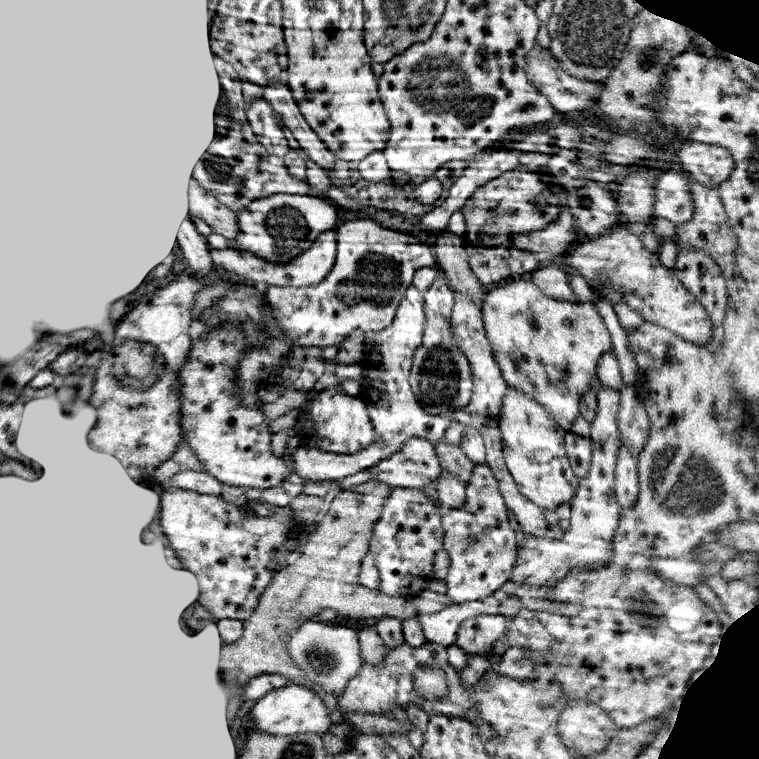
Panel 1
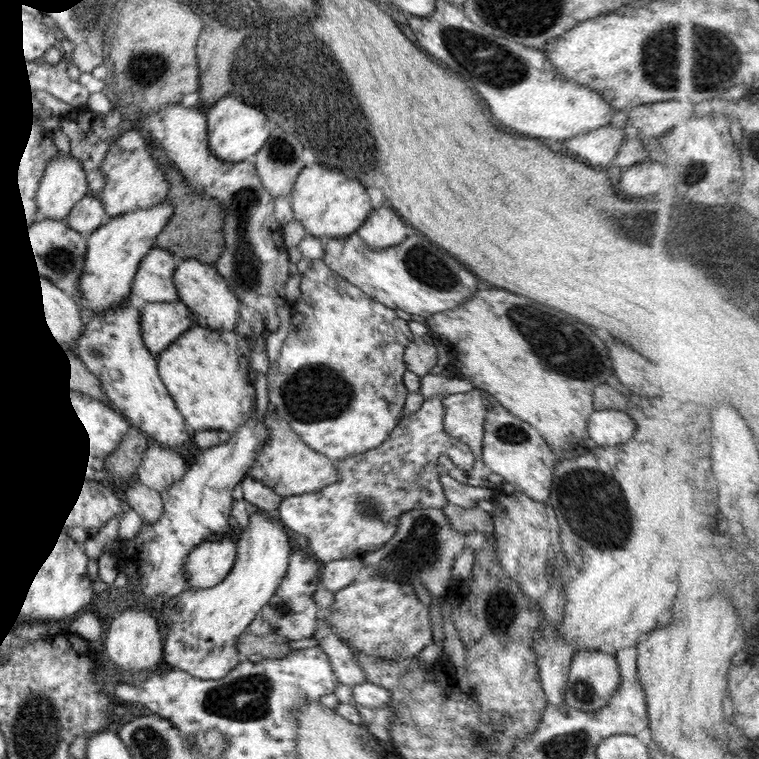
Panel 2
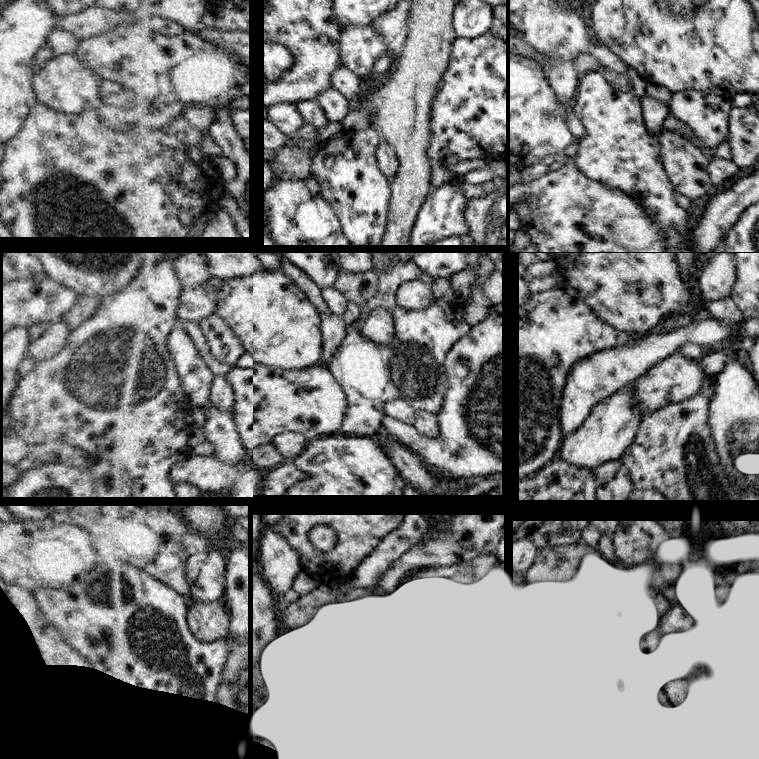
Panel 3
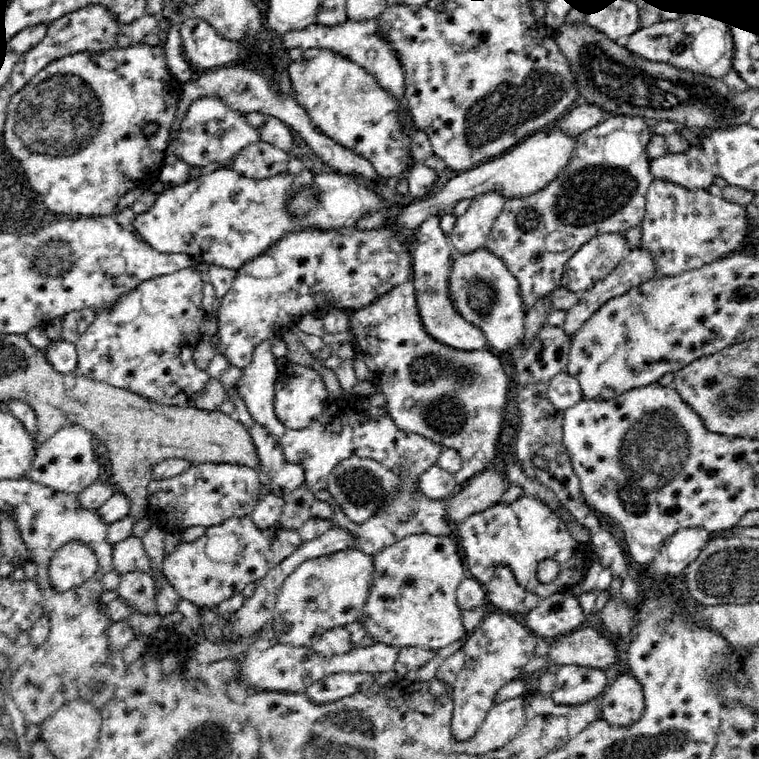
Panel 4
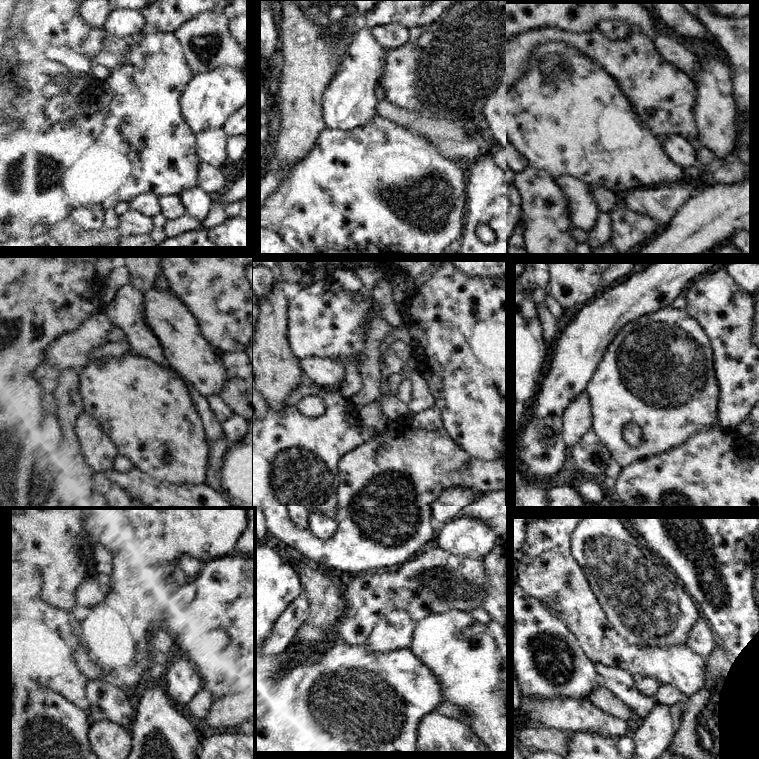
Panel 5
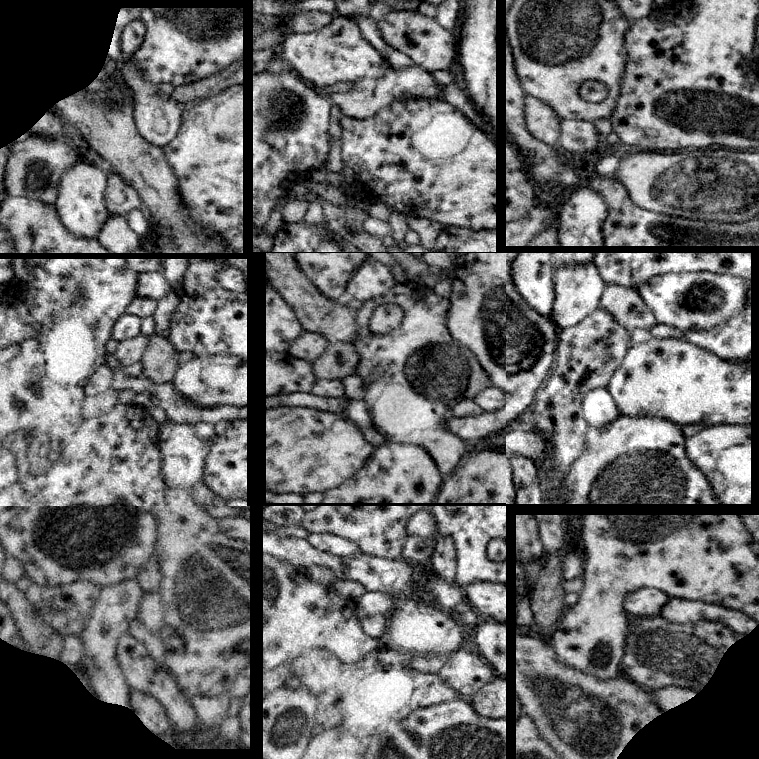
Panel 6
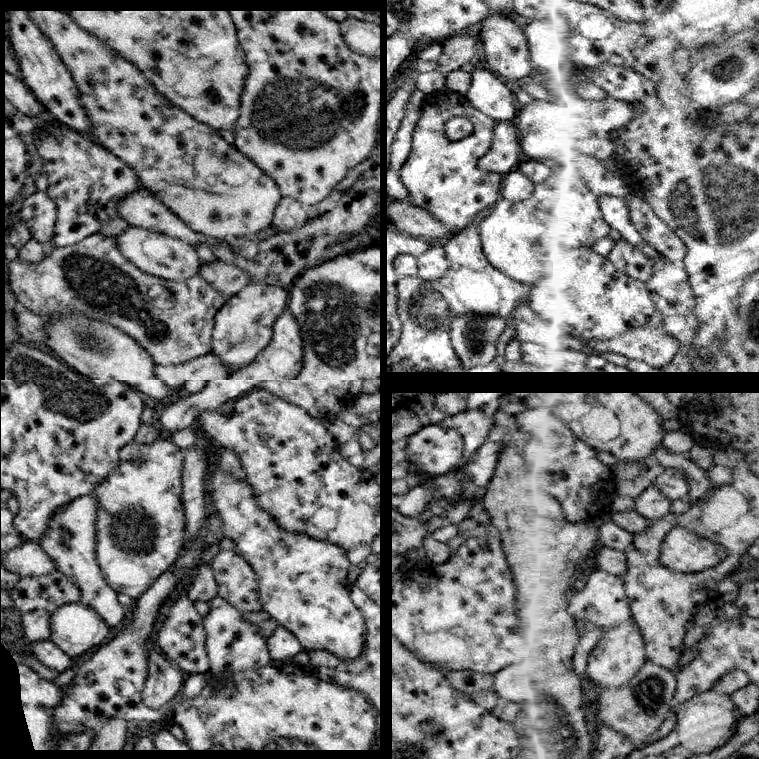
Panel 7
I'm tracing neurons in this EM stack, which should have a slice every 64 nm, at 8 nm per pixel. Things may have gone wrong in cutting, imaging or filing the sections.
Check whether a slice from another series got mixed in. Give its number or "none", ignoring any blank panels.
2

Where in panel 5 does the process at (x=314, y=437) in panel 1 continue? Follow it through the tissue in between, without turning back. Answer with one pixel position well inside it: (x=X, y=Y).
(x=325, y=372)

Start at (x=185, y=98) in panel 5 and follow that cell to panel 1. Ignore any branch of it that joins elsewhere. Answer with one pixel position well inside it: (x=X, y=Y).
(x=292, y=707)

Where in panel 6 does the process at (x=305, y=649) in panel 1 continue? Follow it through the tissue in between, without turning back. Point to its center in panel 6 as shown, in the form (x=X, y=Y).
(x=117, y=234)

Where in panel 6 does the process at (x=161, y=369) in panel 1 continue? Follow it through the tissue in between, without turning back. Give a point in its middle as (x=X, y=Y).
(x=340, y=52)

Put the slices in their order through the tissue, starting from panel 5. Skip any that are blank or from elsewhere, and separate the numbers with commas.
5, 6, 3, 7, 4, 1

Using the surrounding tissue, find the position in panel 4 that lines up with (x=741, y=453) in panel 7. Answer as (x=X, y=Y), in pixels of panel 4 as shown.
(x=131, y=658)

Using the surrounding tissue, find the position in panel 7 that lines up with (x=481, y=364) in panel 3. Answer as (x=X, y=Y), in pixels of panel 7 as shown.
(x=360, y=352)

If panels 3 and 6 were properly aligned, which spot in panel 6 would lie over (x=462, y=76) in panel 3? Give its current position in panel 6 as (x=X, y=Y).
(x=199, y=168)

